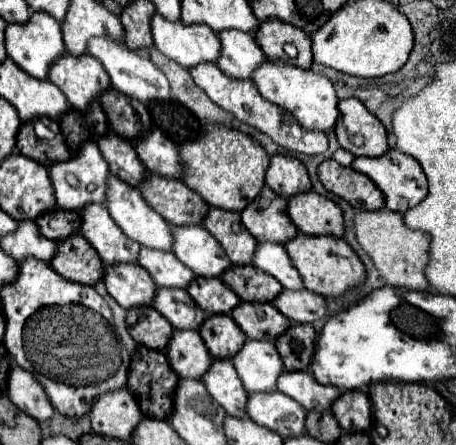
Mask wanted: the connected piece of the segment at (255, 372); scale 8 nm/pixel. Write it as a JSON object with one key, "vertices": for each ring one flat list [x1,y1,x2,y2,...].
{"vertices":[[247,338,243,352,231,362,247,392,275,392,277,380,285,372,275,344,265,340]]}

